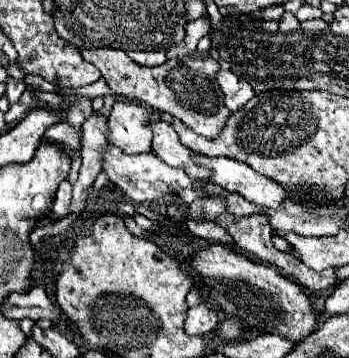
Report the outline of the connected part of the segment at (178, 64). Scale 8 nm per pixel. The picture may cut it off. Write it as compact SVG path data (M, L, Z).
M100 48L100 50L82 50L80 54L86 62L94 64L102 72L112 94L138 100L162 114L170 114L182 120L190 130L206 138L216 138L218 130L222 130L222 126L226 124L228 114L232 114L230 110L226 110L222 102L222 92L218 90L218 82L214 82L214 74L220 70L220 66L212 58L206 56L174 58L158 68L146 68L138 66L122 50Z

